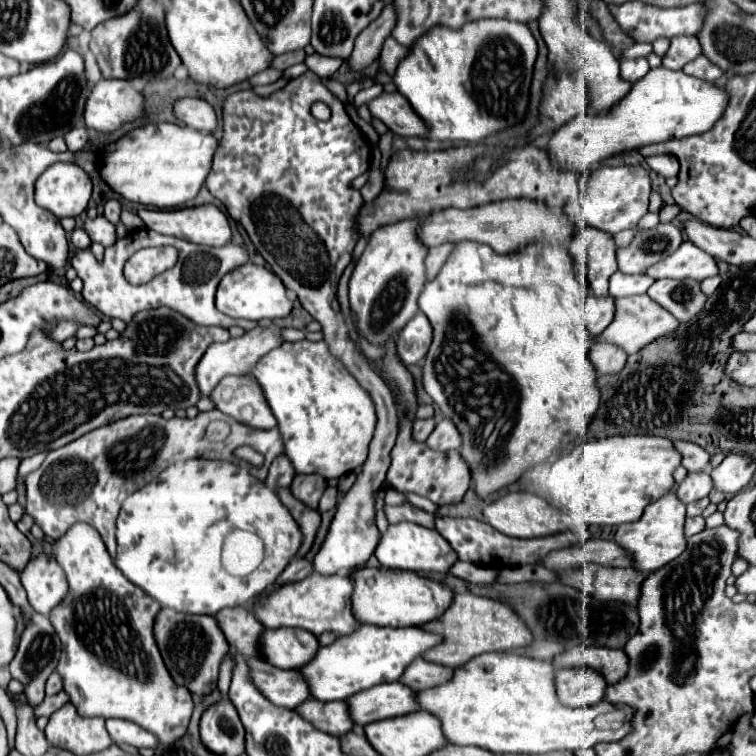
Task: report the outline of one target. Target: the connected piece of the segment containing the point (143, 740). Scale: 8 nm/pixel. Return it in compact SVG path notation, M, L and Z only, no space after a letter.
M108 719L106 729L108 729L108 733L110 733L110 737L116 745L126 743L126 745L132 745L132 747L138 747L138 749L158 745L158 739L152 733L148 733L140 725L126 721L126 719Z

